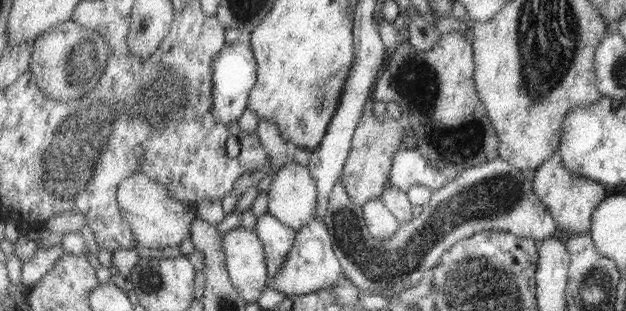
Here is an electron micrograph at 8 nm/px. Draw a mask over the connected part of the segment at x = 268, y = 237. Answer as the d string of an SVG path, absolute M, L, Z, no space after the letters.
M270 213L259 217L255 230L266 246L269 278L277 277L288 261L290 250L297 240L298 231L282 223Z

